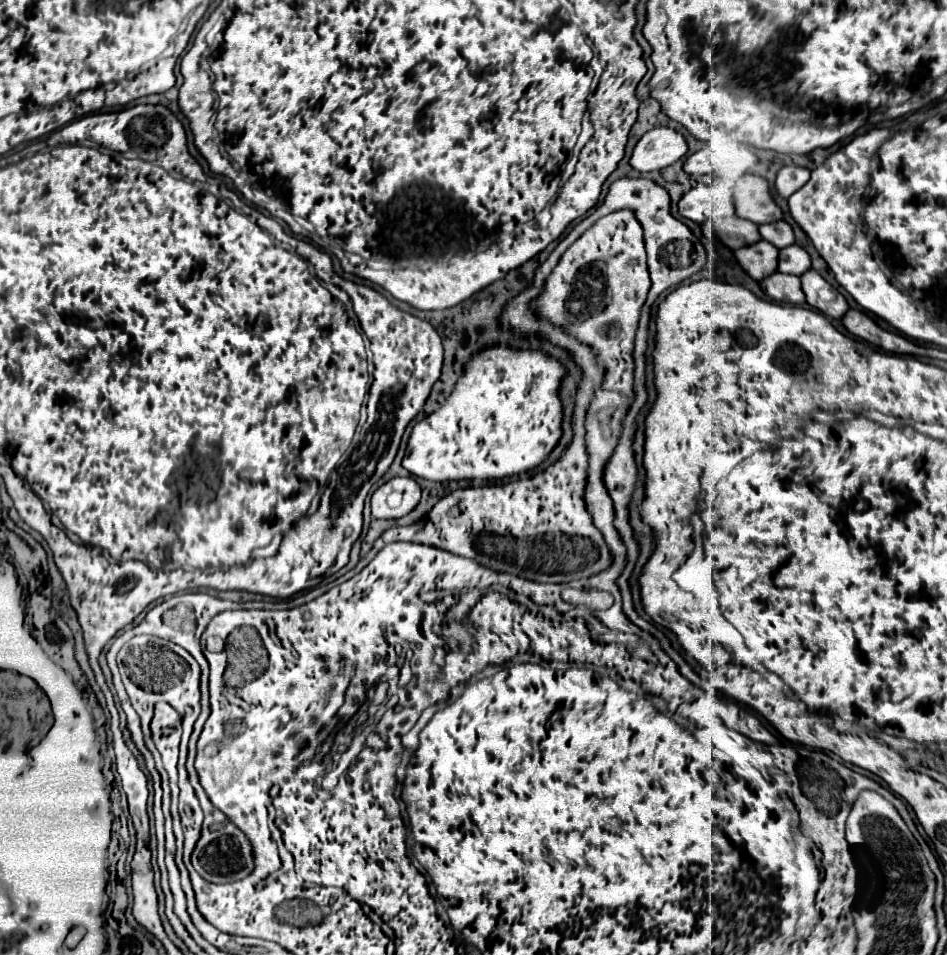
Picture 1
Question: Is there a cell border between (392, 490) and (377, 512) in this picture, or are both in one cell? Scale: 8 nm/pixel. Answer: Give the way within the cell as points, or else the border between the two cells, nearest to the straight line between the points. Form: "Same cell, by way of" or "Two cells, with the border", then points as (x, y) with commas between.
Same cell, by way of (386, 492), (377, 511)

